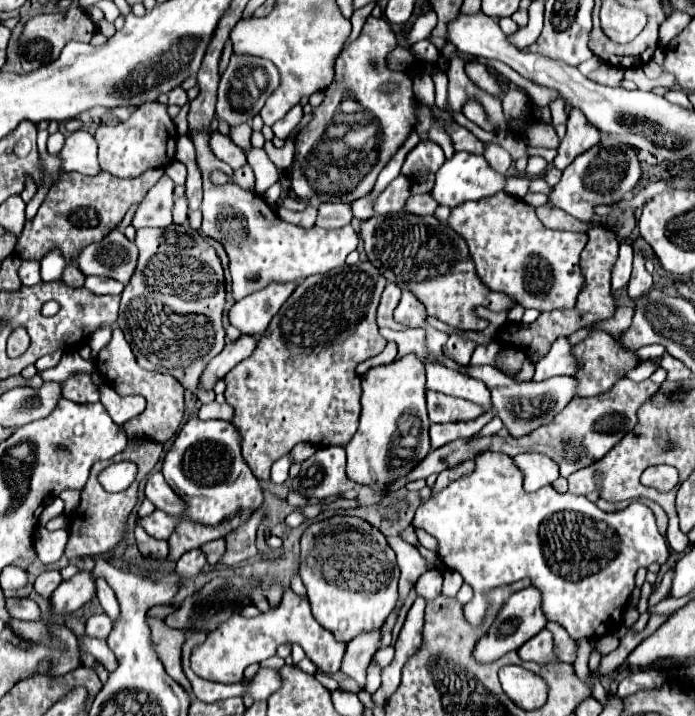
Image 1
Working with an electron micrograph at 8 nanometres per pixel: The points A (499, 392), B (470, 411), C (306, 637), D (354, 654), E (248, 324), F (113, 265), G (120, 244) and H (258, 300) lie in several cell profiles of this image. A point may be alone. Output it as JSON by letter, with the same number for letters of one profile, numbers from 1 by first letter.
{"A":1,"B":2,"C":3,"D":4,"E":5,"F":6,"G":6,"H":5}

